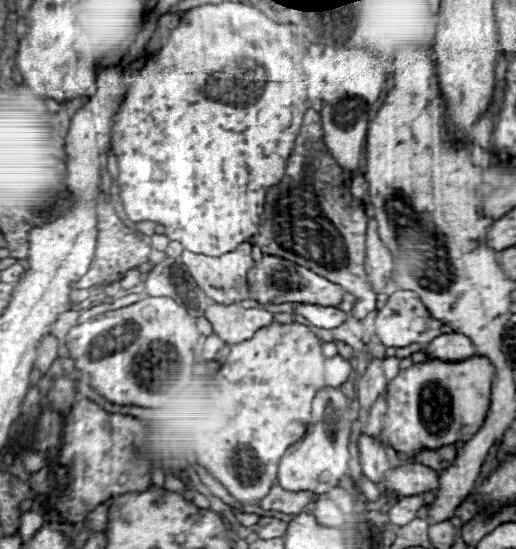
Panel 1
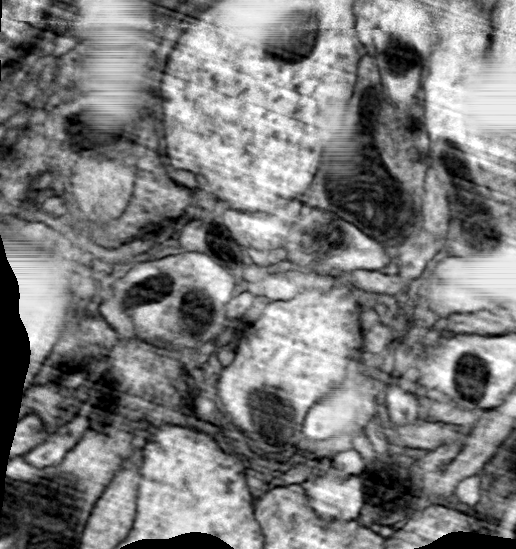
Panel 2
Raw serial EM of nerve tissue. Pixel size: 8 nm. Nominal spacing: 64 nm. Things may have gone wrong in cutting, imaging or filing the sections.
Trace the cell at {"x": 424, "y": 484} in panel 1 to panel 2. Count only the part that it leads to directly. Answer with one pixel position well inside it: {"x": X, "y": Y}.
{"x": 428, "y": 435}

